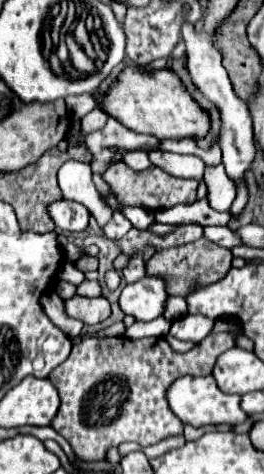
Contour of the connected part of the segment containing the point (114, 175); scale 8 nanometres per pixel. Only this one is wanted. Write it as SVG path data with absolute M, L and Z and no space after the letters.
M123 161L121 163L115 163L113 167L109 167L107 173L103 175L103 181L115 191L119 203L145 207L149 211L169 209L169 207L179 205L179 203L195 203L197 187L199 187L199 181L197 179L179 179L179 177L173 177L173 175L165 173L159 167L149 167L147 171L137 173L137 171L129 169Z

